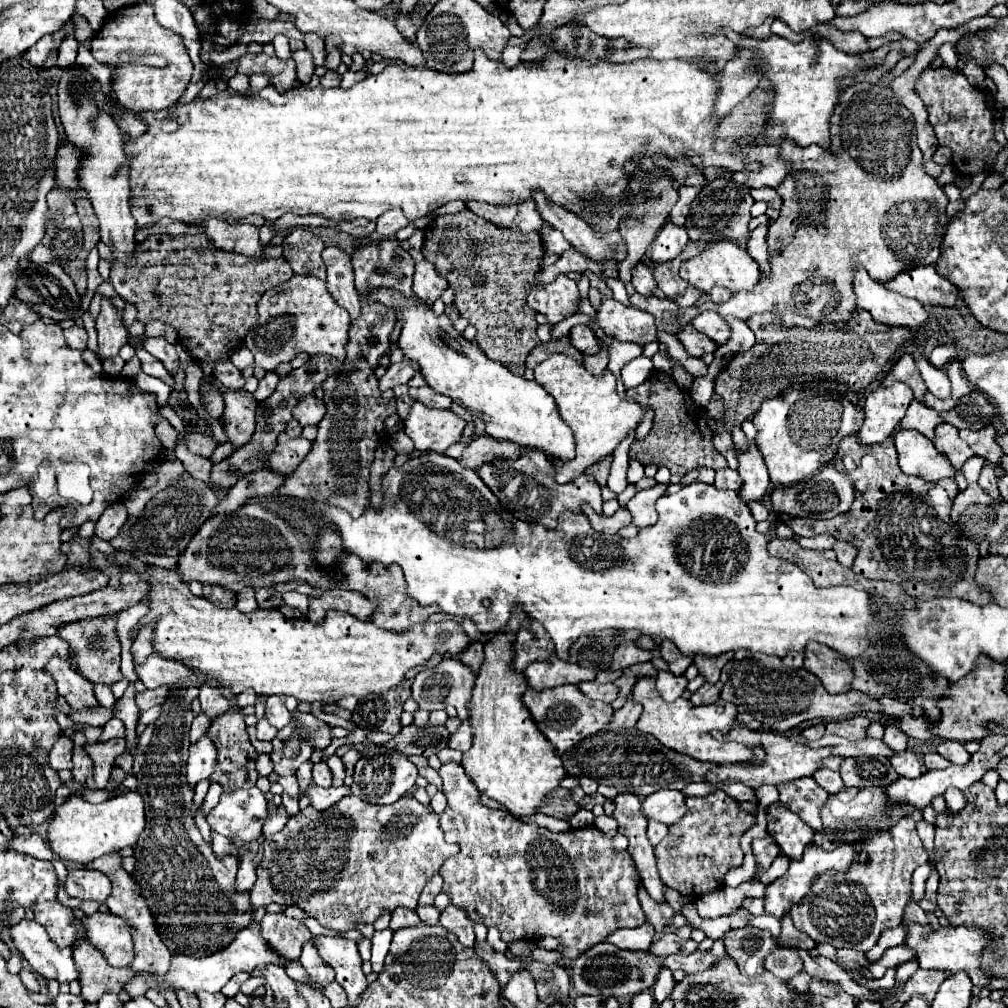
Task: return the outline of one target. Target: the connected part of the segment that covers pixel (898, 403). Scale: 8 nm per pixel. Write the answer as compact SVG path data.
M905 383L871 391L865 401L865 421L857 433L857 441L863 445L883 443L895 431L911 401L913 391Z

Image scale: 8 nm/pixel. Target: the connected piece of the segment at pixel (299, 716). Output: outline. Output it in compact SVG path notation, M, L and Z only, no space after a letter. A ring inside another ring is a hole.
M293 711L293 737L299 737L303 741L307 741L313 749L325 749L333 737L331 737L331 725L327 725L325 721L317 719L311 713L301 713L301 711Z

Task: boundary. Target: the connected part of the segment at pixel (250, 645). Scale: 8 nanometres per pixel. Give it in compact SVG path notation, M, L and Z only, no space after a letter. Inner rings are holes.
M113 553L107 561L137 571L141 581L151 587L147 593L149 613L131 629L131 639L137 637L139 629L151 627L155 653L215 675L235 695L253 689L257 695L291 695L303 703L321 701L323 697L381 695L403 683L405 673L423 665L431 655L451 653L457 657L469 643L455 621L417 623L417 627L397 633L341 613L331 613L323 623L313 625L305 619L289 621L277 609L255 609L251 613L241 613L237 607L221 609L203 597L195 597L181 583L177 571L145 565L129 553Z

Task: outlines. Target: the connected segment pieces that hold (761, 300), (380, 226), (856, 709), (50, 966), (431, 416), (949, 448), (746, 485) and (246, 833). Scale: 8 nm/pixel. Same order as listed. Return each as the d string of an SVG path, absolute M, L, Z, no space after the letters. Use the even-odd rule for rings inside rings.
M881 81L877 85L869 85L869 83L853 83L849 87L845 87L839 95L839 103L831 115L831 147L829 153L821 147L799 147L797 143L791 143L791 139L783 139L781 147L779 147L779 157L787 163L791 163L789 175L785 179L785 183L779 183L777 193L783 197L783 207L781 207L781 215L775 219L775 223L769 227L769 235L767 235L767 243L769 243L769 261L771 261L771 277L761 277L761 281L755 285L753 291L741 291L735 293L727 303L721 305L713 305L713 303L705 303L703 307L687 307L681 309L673 299L657 299L657 297L643 297L639 293L631 295L631 305L643 311L649 311L655 317L655 325L657 329L663 329L667 333L679 333L685 325L691 323L691 319L695 319L695 313L705 311L705 309L713 309L719 315L727 317L727 315L735 315L739 319L749 319L755 313L781 313L783 321L789 325L799 325L799 327L813 327L819 323L819 287L831 287L831 299L827 299L827 323L837 323L837 321L845 321L851 317L853 311L857 311L855 307L855 293L853 293L853 265L861 265L867 269L867 273L871 277L875 277L877 281L889 281L893 279L897 273L917 267L917 265L935 265L939 259L939 249L941 249L941 235L945 235L945 225L949 223L947 215L945 215L945 207L947 207L947 195L943 193L943 189L939 189L937 181L925 173L923 169L923 157L921 151L917 147L917 137L915 137L915 119L911 115L909 109L905 109L899 101L899 97L891 91L889 85L883 85Z
M391 209L391 211L385 211L377 219L377 233L381 233L381 235L395 235L399 229L403 229L407 225L409 225L409 221L403 215L403 211Z
M739 651L735 657L723 667L721 681L723 691L721 699L737 705L739 713L751 713L757 721L765 723L773 731L785 733L809 719L839 719L855 713L881 713L879 701L869 699L861 691L845 691L831 695L825 691L821 681L805 671L805 669L789 669L783 667L781 657L769 655L751 655L749 651ZM743 653L743 655L739 655Z
M23 919L19 925L11 927L11 937L33 971L41 977L55 979L57 983L71 983L73 979L79 979L79 971L73 963L73 949L57 947L39 923Z
M415 401L405 421L405 433L413 439L417 451L443 453L463 435L465 421L451 411L431 409Z
M941 423L939 427L935 427L935 439L933 439L935 447L945 453L951 459L951 465L955 469L961 469L963 463L973 457L971 447L957 435L957 429L949 423Z
M749 441L745 449L737 449L737 461L739 461L739 475L743 477L743 487L739 491L739 497L743 503L749 501L759 501L769 487L769 475L767 475L767 465L763 463L763 455L757 447L755 441Z
M251 787L233 793L223 793L219 805L209 813L207 823L211 825L211 831L217 831L231 839L243 839L247 845L245 849L241 849L241 855L245 855L251 841L261 835L265 819L265 795L257 787Z

